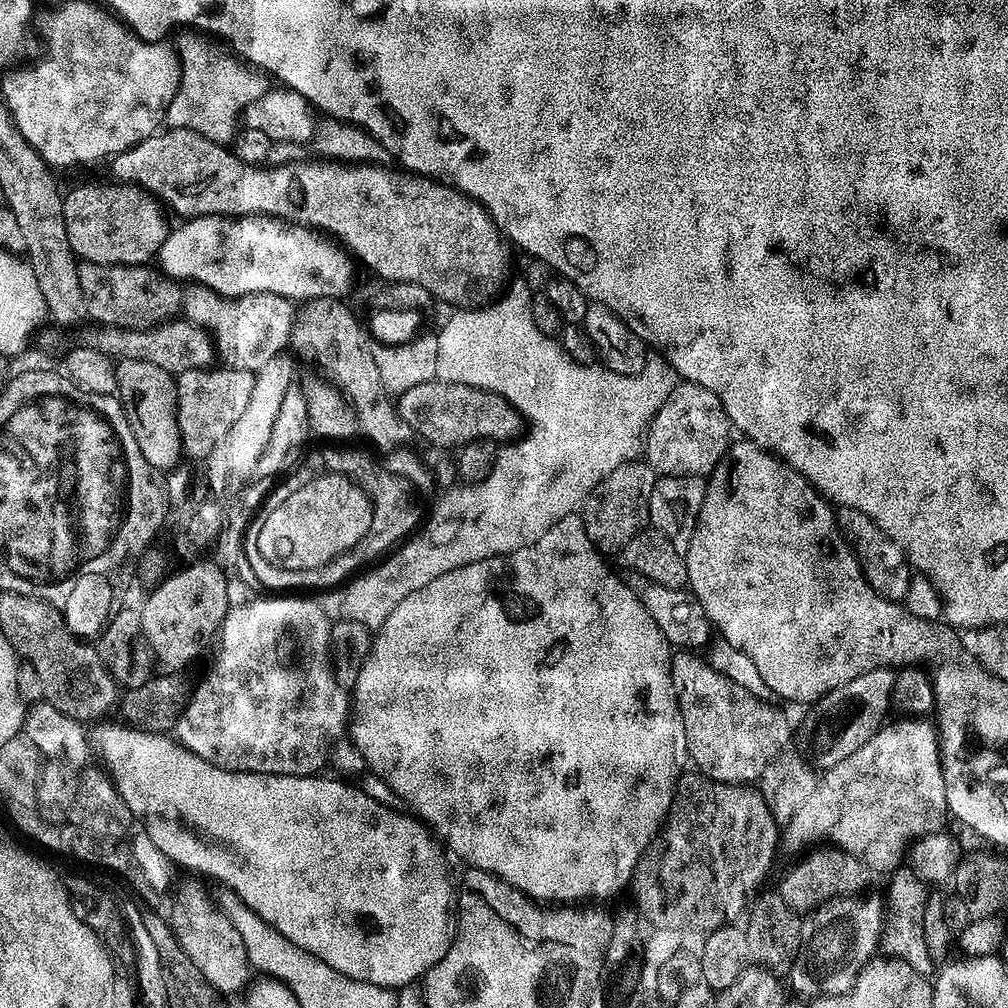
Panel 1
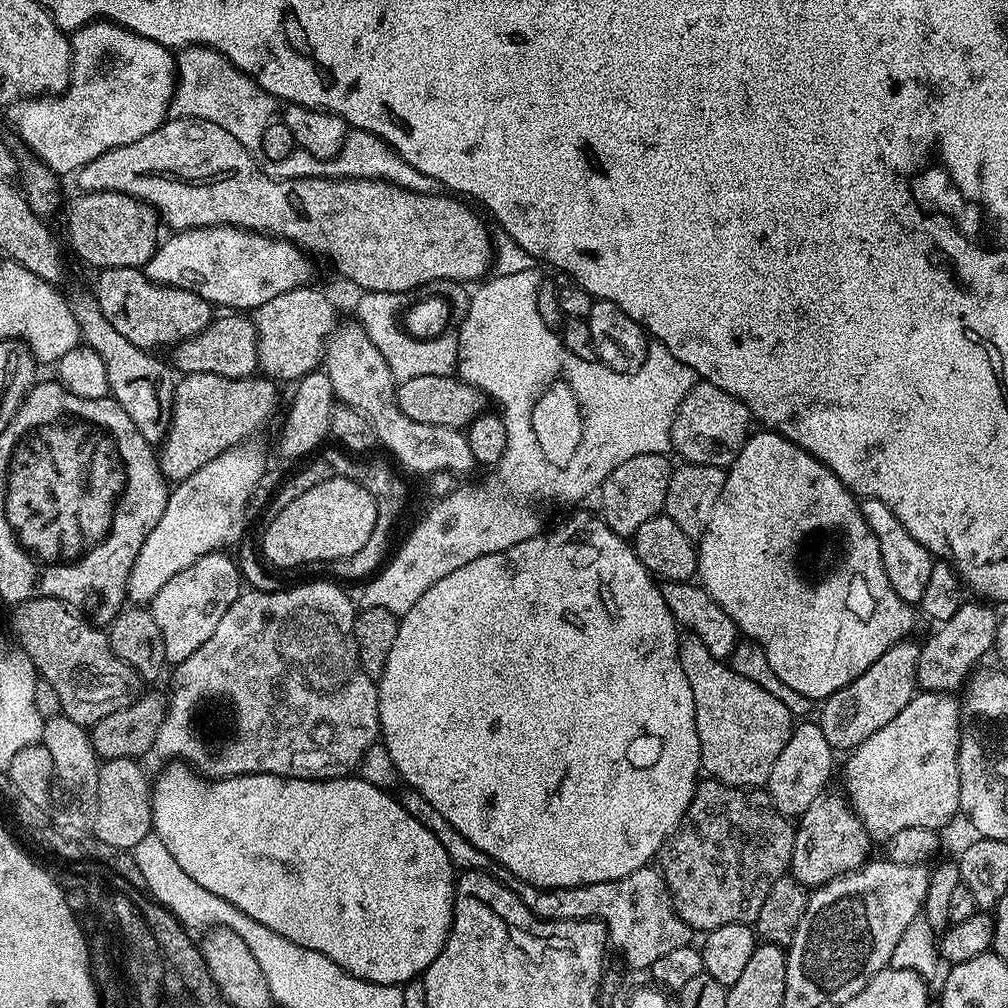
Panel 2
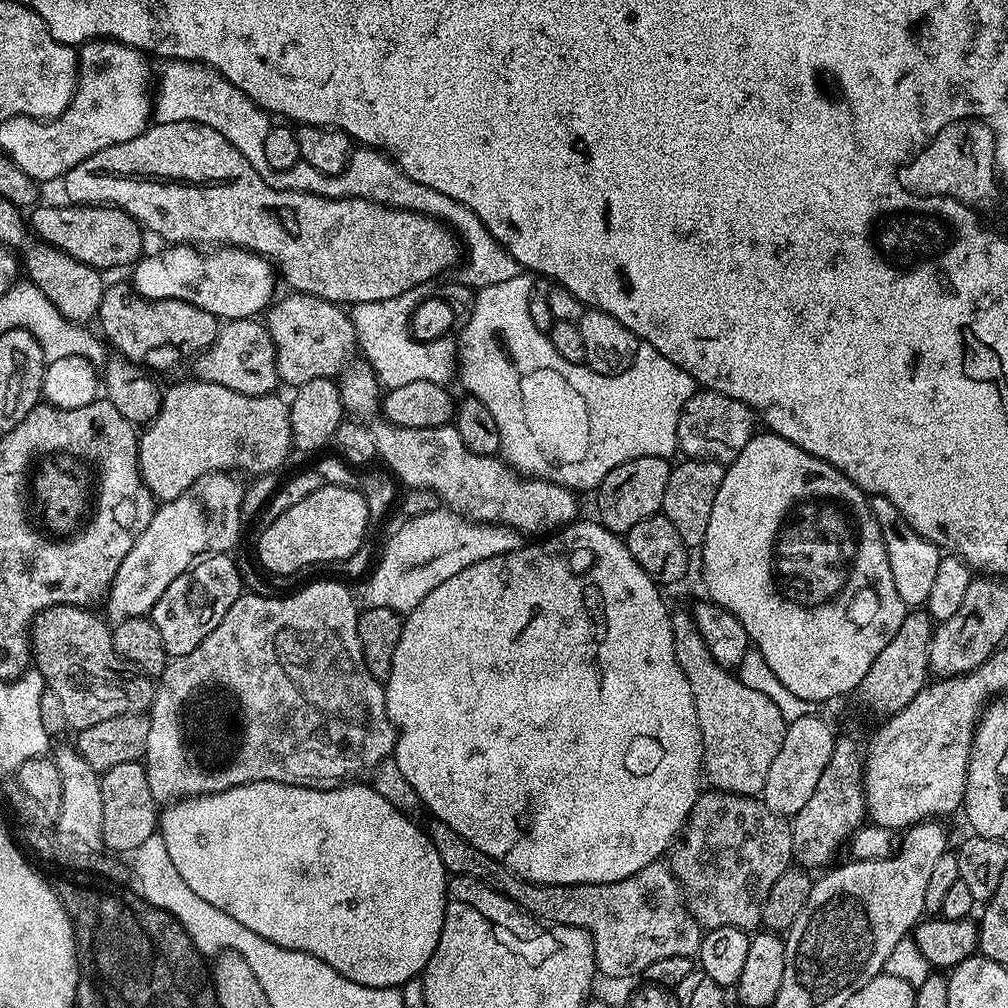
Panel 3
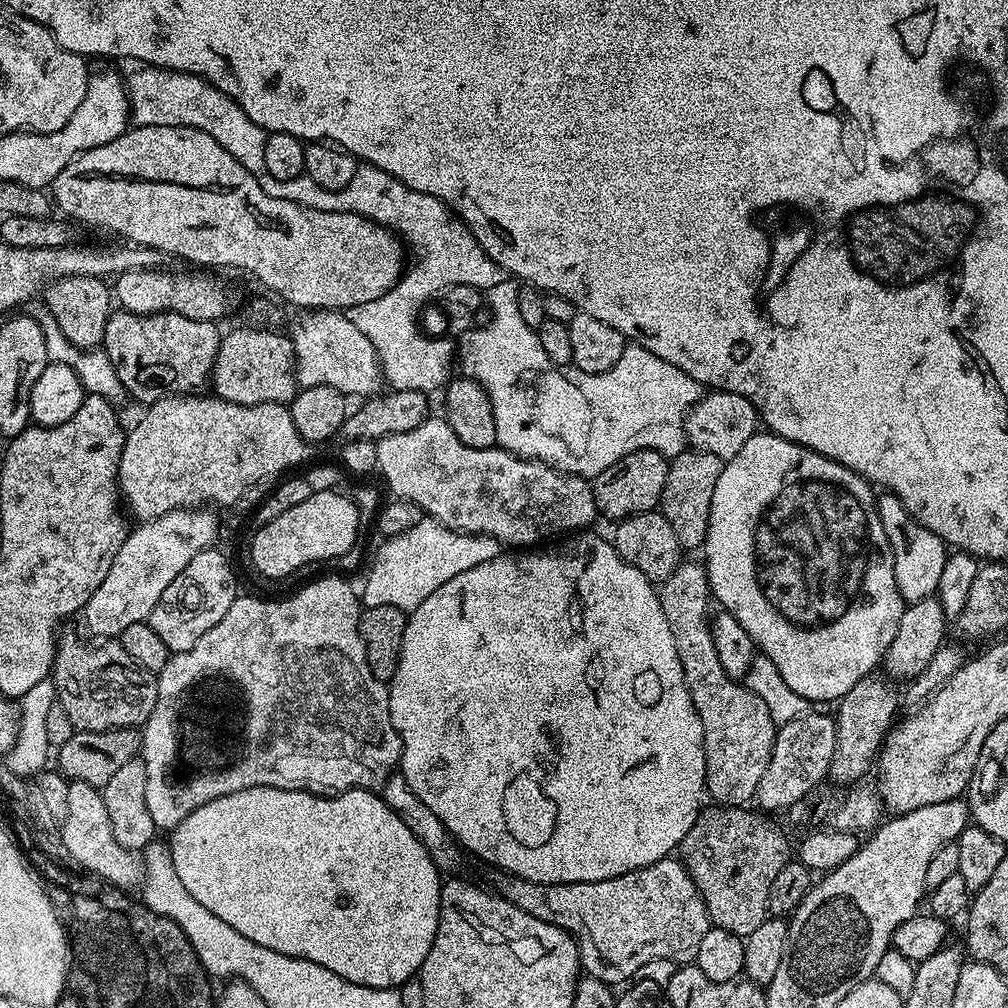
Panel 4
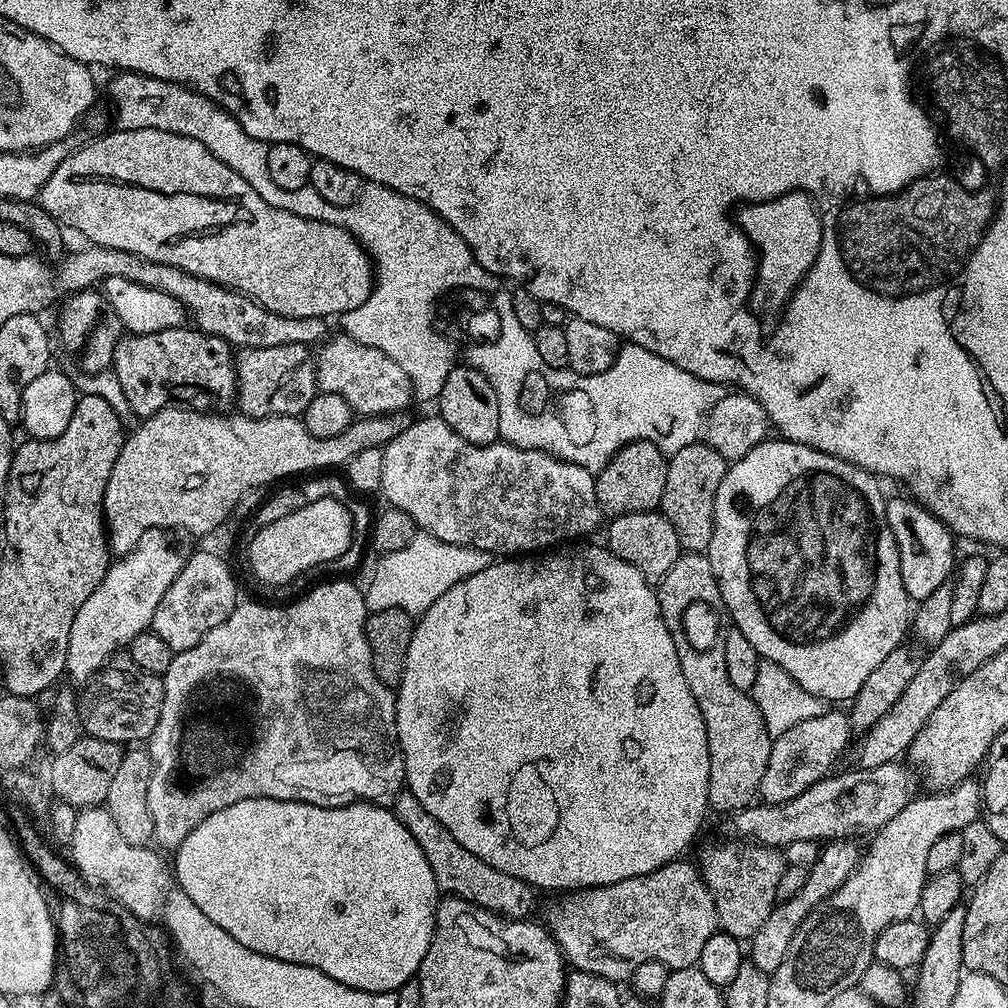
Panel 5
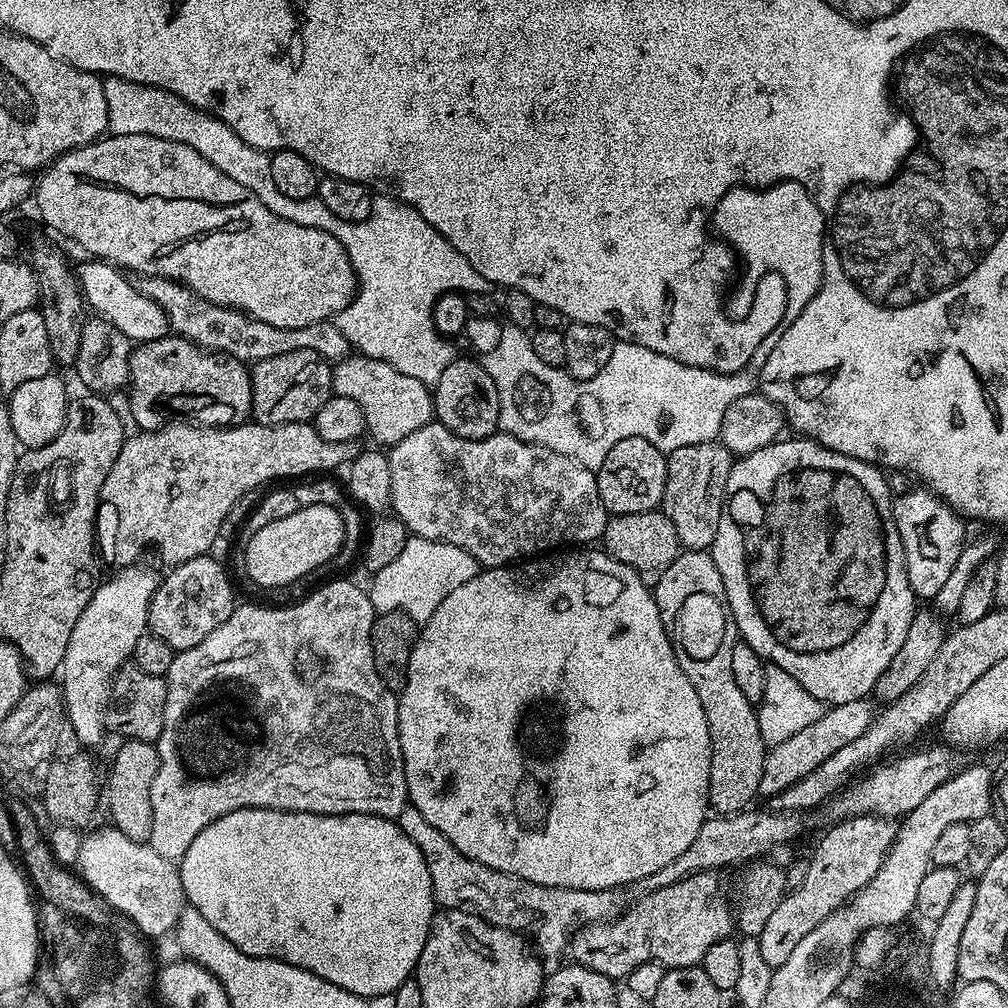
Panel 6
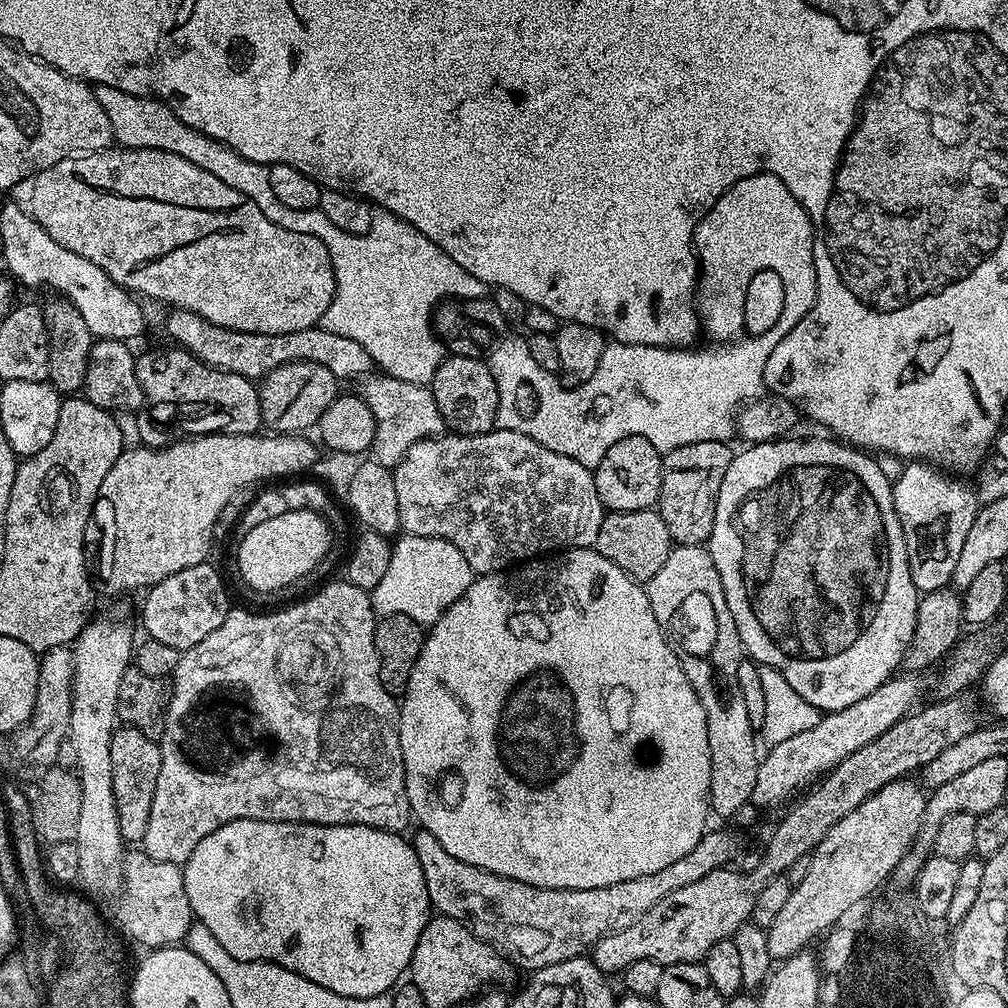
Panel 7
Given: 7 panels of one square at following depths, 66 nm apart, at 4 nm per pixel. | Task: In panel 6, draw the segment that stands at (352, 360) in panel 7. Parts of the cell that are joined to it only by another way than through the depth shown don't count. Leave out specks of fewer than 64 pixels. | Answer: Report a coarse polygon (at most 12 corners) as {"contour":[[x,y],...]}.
{"contour":[[140,276],[175,335],[245,362],[350,352],[332,320],[270,326],[166,276]]}

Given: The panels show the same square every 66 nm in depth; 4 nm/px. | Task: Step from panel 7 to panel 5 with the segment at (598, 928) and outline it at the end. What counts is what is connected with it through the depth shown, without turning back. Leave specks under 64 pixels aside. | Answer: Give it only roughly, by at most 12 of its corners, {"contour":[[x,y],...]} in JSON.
{"contour":[[412,792],[392,805],[443,893],[525,919],[524,880],[470,853]]}

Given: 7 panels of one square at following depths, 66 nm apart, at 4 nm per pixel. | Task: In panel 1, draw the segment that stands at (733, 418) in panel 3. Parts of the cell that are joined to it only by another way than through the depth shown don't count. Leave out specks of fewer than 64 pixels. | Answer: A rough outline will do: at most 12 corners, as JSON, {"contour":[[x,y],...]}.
{"contour":[[681,381],[650,440],[680,470],[715,469],[732,424],[715,389]]}

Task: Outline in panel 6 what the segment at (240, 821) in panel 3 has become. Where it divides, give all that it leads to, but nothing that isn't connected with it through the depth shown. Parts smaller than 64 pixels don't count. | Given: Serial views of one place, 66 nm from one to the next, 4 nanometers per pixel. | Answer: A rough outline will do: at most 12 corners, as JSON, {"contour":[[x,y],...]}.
{"contour":[[234,810],[178,862],[242,954],[392,996],[434,901],[395,819]]}

